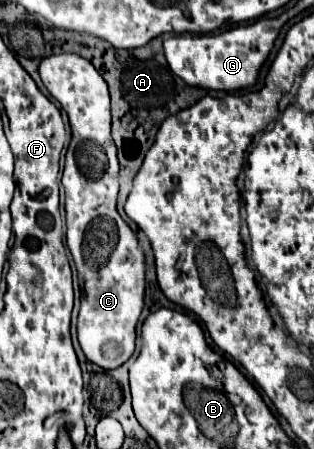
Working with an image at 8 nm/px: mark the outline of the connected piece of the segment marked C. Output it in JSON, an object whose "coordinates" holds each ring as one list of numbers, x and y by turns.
{"coordinates":[[75,53,45,57,39,65,39,75,45,89,61,103,63,111,67,111,73,131,61,181,65,187,67,213,65,241,81,285,77,339,87,361,101,369,115,369,135,351,135,325,145,295,145,261,135,233,115,209,119,161,117,147,111,139,107,83,87,59]]}

